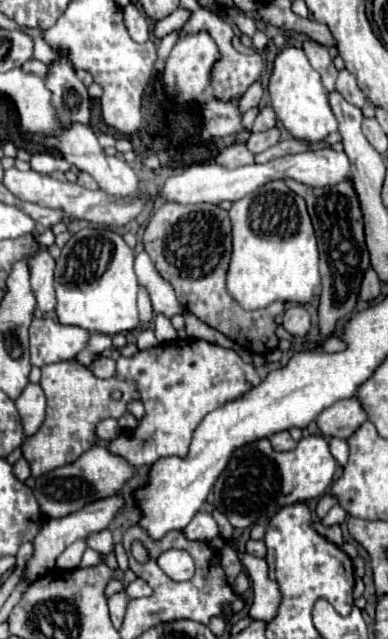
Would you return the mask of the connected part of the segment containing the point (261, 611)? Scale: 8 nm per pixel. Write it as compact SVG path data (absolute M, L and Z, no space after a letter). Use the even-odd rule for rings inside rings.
M246 552L237 554L241 563L244 563L248 575L252 579L252 587L254 587L254 601L252 601L248 615L256 621L268 623L278 613L278 603L282 601L280 587L274 579L270 579L264 559L252 557Z

